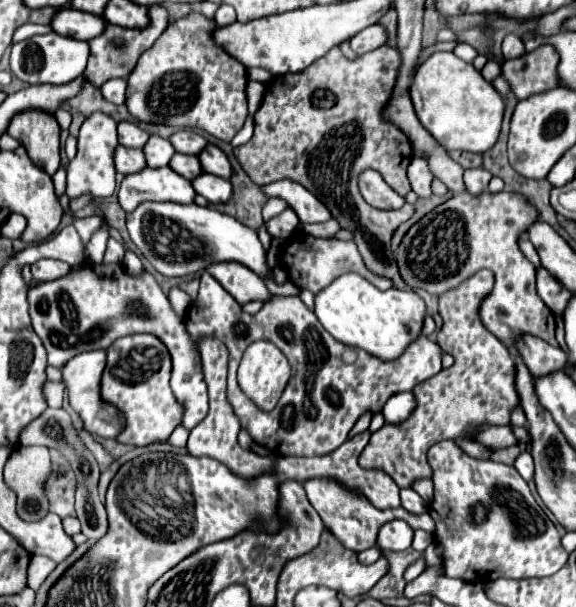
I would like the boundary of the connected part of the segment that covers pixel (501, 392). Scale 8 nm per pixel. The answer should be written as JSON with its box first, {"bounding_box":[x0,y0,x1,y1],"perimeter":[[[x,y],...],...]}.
{"bounding_box":[359,270,520,486],"perimeter":[[[480,270],[454,290],[440,294],[438,312],[444,318],[444,326],[438,332],[436,344],[454,356],[454,364],[414,388],[418,406],[404,424],[386,424],[372,434],[368,446],[359,456],[361,467],[382,468],[398,486],[410,486],[416,478],[430,478],[426,452],[436,442],[470,436],[482,422],[502,426],[510,422],[510,410],[520,404],[514,390],[514,360],[510,358],[508,348],[482,326],[478,316],[480,304],[490,294],[492,286],[492,272]]]}

